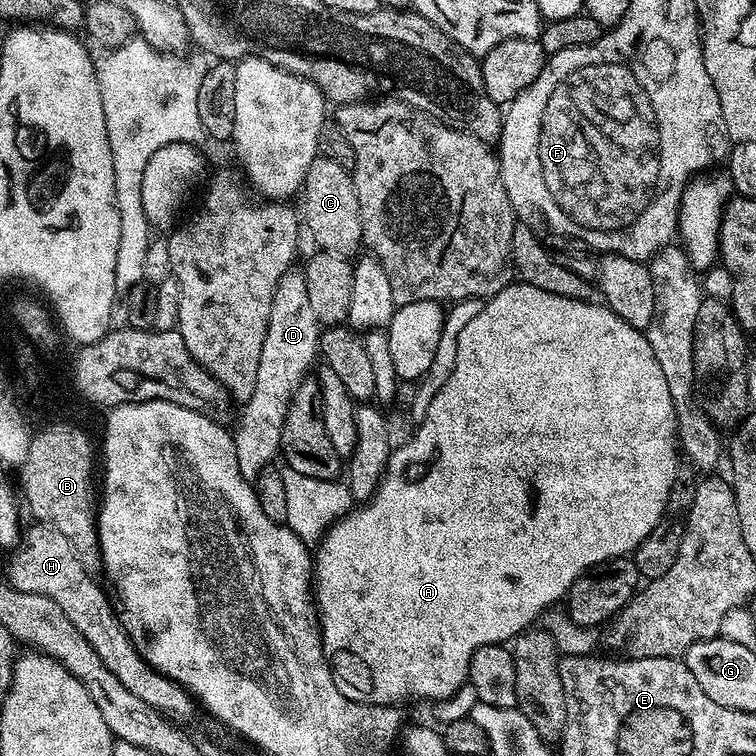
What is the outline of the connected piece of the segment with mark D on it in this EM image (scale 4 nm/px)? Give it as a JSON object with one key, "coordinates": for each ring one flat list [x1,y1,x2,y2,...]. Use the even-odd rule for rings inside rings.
{"coordinates":[[303,271,285,272,272,299,268,333,258,362,258,382,254,382,254,394,243,401,241,408,244,409,241,412,239,409,240,429,232,432,238,470,242,470,242,478,249,482,255,481,261,470,269,467,275,456,277,459,281,455,282,426,288,417,288,407,292,404,292,395,305,379,308,367,317,363,321,331,322,325,308,305]]}

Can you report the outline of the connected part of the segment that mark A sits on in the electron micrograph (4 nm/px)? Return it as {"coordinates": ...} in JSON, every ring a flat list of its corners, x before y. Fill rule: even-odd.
{"coordinates":[[513,282,506,285,498,294,488,297,484,309,462,329,462,334,458,334,454,370,450,370,450,378,446,378,442,390,434,394,434,402,430,402,426,414,419,417,417,424,420,425,417,426,416,433,401,448,400,445,393,447,392,457,388,460,384,477,381,478,372,499,353,507,347,516,336,521,318,541,318,547,314,552,314,603,320,625,320,642,324,646,326,657,337,656,340,659,337,664,336,662,334,664,336,686,346,699,353,700,355,704,396,706,401,703,399,700,408,700,411,696,417,696,420,700,444,700,447,696,454,695,460,687,465,687,470,658,474,650,491,644,515,641,521,632,535,625,532,623,543,614,544,608,558,603,559,600,561,603,567,597,570,586,579,576,591,573,593,569,605,564,607,560,618,560,635,553,638,545,655,533,652,531,659,526,660,519,664,516,664,507,668,504,668,495,671,494,672,487,676,484,676,452,678,456,676,407,670,398,670,386,666,386,666,378,662,378,662,366,658,366,654,358,654,350,650,346,647,335,641,329,630,326,622,318,615,316,603,303,562,298,558,294,546,294,546,290,538,290,538,286]]}

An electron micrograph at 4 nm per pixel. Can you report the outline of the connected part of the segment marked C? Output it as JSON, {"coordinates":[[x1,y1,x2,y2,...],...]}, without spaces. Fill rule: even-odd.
{"coordinates":[[319,154,314,158,314,162,310,162,310,170,306,170,306,178,302,185,302,197,304,196,302,216,306,221,307,231,309,228,313,238,316,239,315,247,319,251,347,257,361,251,364,239,362,218,352,178,353,173,338,162,334,162,334,158,326,158]]}

